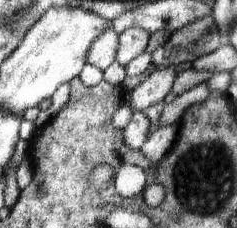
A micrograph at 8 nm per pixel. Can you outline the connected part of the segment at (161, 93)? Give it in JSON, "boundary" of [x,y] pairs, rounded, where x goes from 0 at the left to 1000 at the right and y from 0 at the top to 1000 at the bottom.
{"boundary":[[[726,294],[662,298],[603,364],[544,404],[544,461],[557,482],[612,491],[629,469],[688,452],[696,425],[722,404],[743,311]]]}

